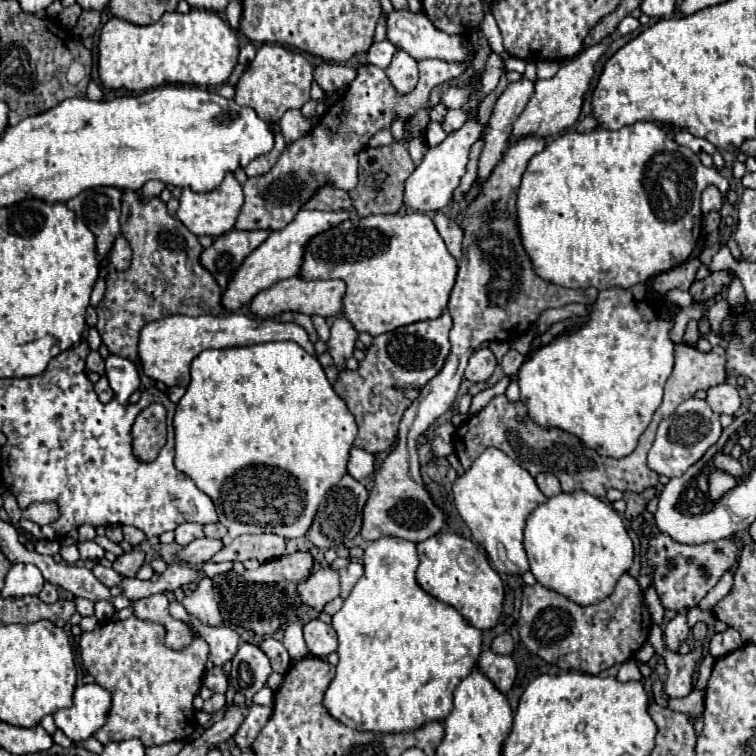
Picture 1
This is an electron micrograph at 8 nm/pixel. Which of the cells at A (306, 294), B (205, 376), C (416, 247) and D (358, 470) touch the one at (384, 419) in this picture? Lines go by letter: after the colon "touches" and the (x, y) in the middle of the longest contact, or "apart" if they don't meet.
A: apart
B: touches (349, 412)
C: touches (410, 323)
D: touches (364, 449)

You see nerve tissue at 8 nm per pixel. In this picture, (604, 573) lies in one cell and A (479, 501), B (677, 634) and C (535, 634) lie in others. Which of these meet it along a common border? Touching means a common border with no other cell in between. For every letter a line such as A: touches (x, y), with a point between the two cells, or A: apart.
A: touches (523, 533)
B: apart
C: touches (574, 601)

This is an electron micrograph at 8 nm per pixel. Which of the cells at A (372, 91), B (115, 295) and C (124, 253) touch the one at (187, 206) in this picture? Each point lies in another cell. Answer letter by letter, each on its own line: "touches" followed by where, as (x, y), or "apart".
A: touches (241, 207)
B: touches (185, 226)
C: apart

